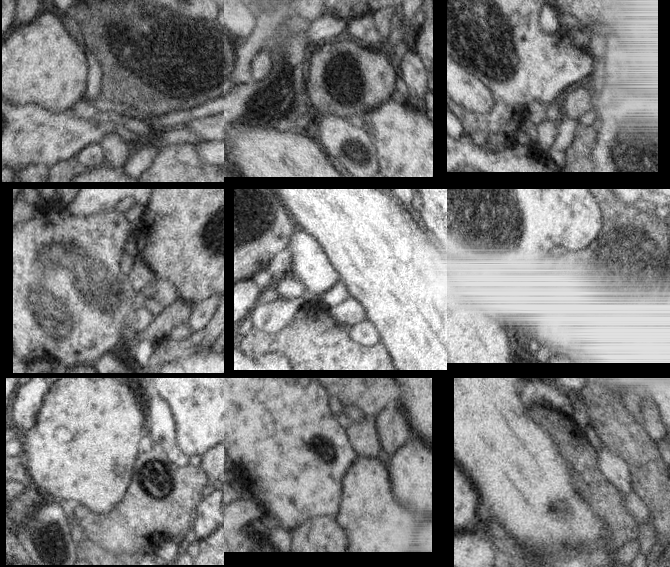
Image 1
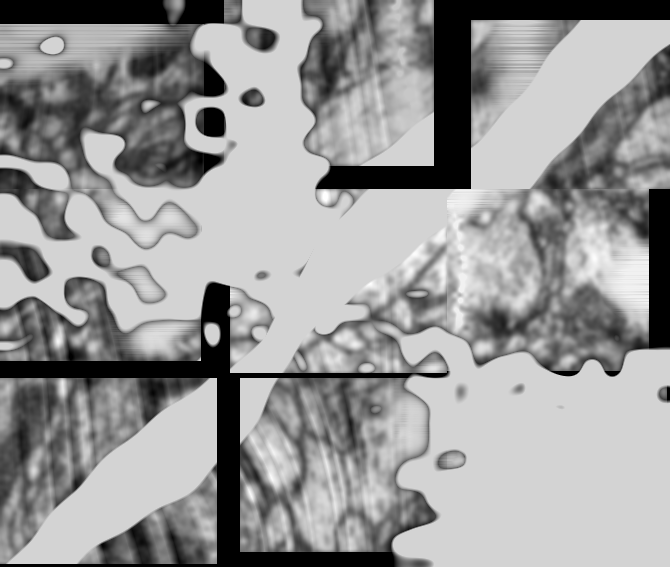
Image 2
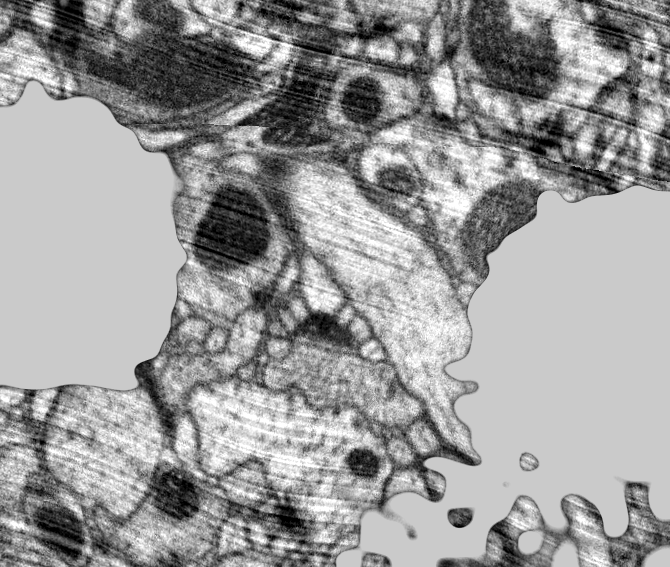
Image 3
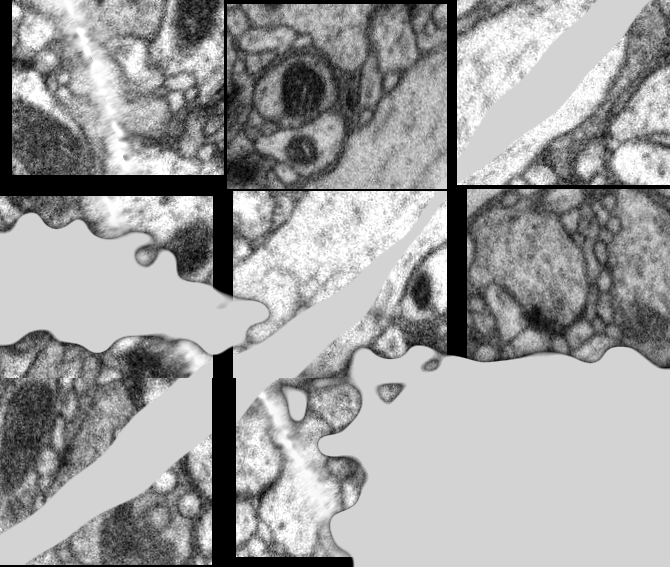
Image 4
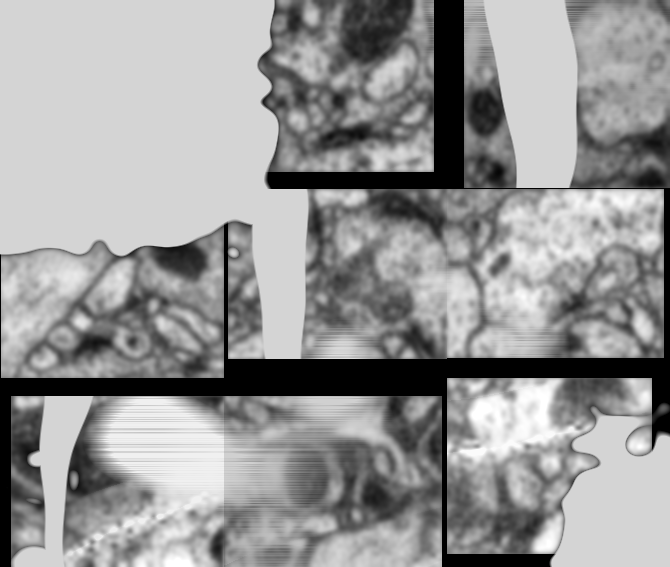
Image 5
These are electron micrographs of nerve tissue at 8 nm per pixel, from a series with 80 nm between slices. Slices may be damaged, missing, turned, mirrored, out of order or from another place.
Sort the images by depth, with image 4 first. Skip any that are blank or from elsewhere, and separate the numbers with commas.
4, 2, 5, 1, 3

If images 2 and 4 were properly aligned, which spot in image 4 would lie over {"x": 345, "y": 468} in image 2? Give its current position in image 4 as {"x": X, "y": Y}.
{"x": 340, "y": 498}

